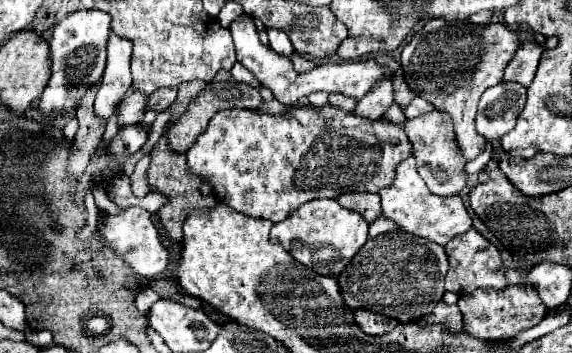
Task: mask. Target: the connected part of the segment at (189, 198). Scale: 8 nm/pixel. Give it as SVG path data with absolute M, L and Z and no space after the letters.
M160 139L156 143L156 147L152 149L150 153L150 167L148 167L148 173L146 173L146 181L148 181L148 187L150 191L154 193L162 193L166 197L166 203L158 209L158 215L162 219L162 225L164 229L168 231L170 239L174 241L180 241L182 239L182 227L184 227L184 217L194 211L194 209L212 209L216 207L216 199L214 195L202 195L200 193L200 177L198 175L192 175L188 169L186 169L186 157L184 155L176 155L168 149L166 145L166 139Z

